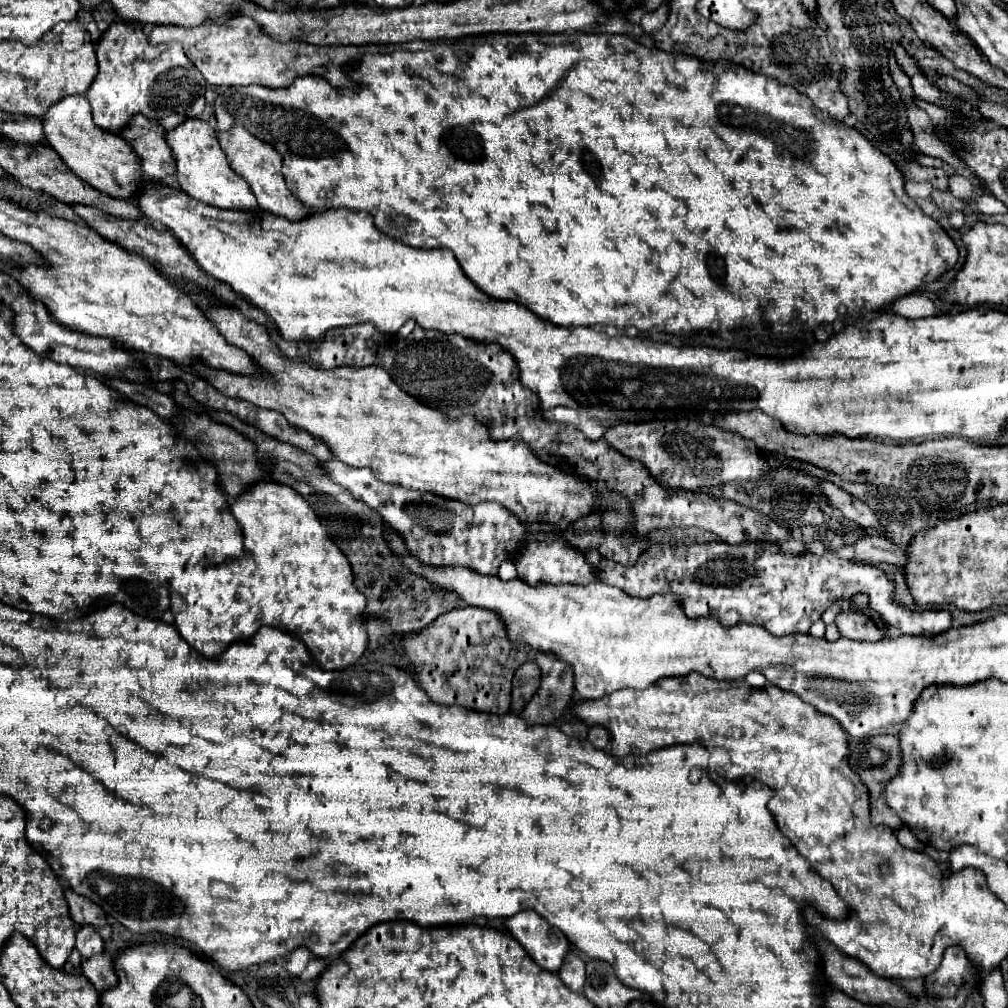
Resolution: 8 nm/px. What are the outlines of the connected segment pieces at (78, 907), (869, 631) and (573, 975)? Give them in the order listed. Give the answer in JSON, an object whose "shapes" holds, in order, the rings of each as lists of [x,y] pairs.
{"shapes":[[[[71,887],[65,889],[65,899],[67,899],[69,913],[71,913],[71,919],[75,921],[75,925],[79,925],[79,927],[93,925],[99,931],[107,923],[105,911],[101,911],[101,907],[97,907],[97,903],[93,903],[91,899],[77,895]]],[[[845,611],[837,615],[835,625],[841,637],[855,639],[855,641],[879,641],[885,637],[885,631],[877,629],[871,619],[867,619],[863,613],[857,611]]],[[[569,951],[569,955],[565,957],[565,963],[561,965],[559,977],[571,991],[581,993],[585,983],[585,961],[577,951]]]]}

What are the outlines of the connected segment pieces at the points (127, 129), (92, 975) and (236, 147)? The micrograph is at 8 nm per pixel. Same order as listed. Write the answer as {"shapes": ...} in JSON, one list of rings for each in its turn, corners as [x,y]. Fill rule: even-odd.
{"shapes":[[[[145,115],[131,117],[119,133],[119,137],[123,137],[135,151],[147,179],[165,179],[167,175],[175,173],[175,159],[163,135],[165,129]]],[[[93,955],[89,959],[83,959],[81,971],[99,993],[103,993],[105,989],[117,983],[117,977],[113,971],[113,959],[109,955]]],[[[237,125],[237,127],[231,127],[229,131],[219,131],[217,133],[217,141],[223,149],[223,153],[227,155],[229,159],[229,165],[233,167],[233,171],[237,175],[243,175],[243,179],[249,183],[253,195],[257,197],[257,205],[263,209],[263,211],[269,211],[277,217],[285,217],[289,221],[299,221],[303,219],[309,209],[303,207],[299,203],[299,199],[295,199],[289,191],[287,191],[287,185],[285,185],[285,179],[283,179],[283,173],[281,173],[281,165],[283,165],[283,159],[281,155],[265,141],[253,137],[249,131],[245,131],[245,127]]]]}

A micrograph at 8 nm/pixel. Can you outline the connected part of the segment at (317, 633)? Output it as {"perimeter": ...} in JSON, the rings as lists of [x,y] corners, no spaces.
{"perimeter":[[[257,481],[245,489],[229,511],[243,525],[245,553],[239,559],[227,559],[219,565],[199,569],[189,565],[181,575],[169,581],[171,591],[171,613],[181,637],[205,657],[217,657],[229,643],[249,639],[261,625],[289,631],[295,639],[301,639],[311,655],[325,671],[343,669],[355,663],[367,647],[367,631],[361,621],[365,609],[365,595],[353,585],[353,573],[347,557],[329,539],[319,517],[309,503],[289,485],[275,481]]]}

